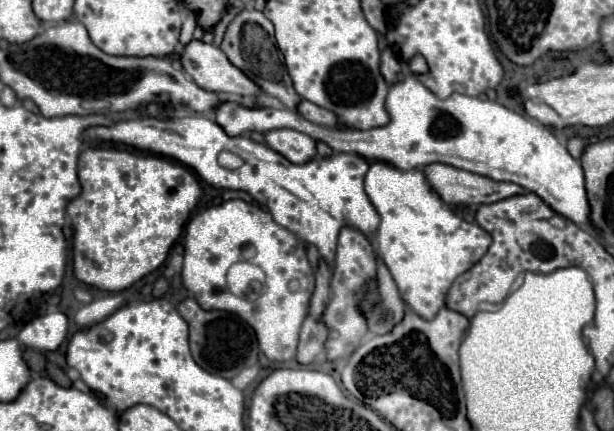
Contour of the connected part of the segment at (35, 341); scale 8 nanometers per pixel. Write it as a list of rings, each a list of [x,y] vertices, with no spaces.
[[[59,310],[33,318],[19,332],[17,340],[35,350],[57,350],[67,336],[67,316]]]

